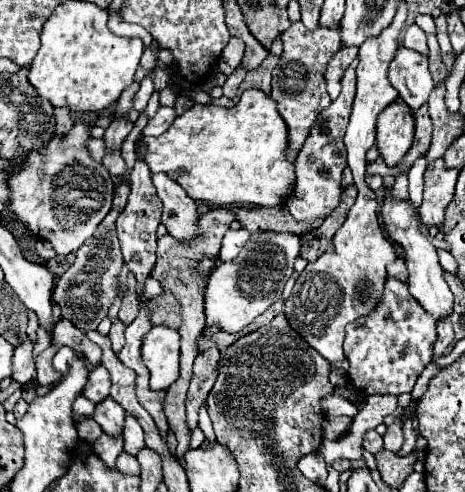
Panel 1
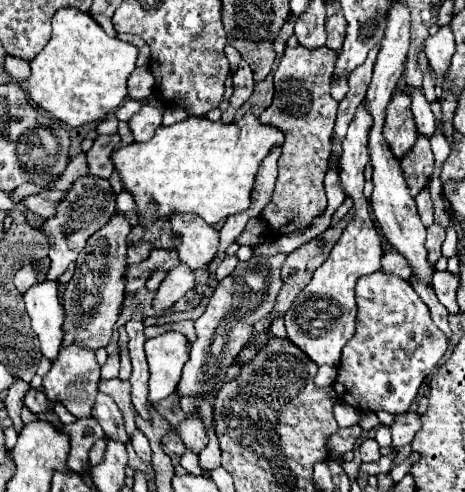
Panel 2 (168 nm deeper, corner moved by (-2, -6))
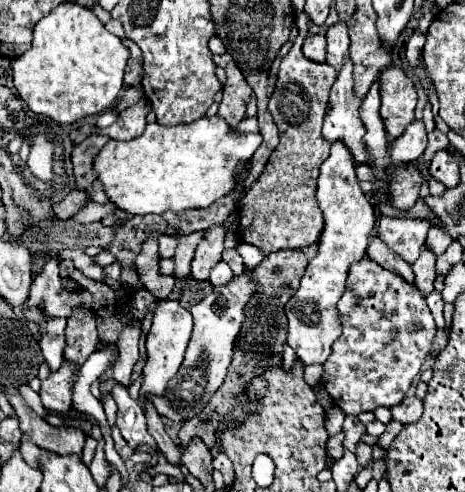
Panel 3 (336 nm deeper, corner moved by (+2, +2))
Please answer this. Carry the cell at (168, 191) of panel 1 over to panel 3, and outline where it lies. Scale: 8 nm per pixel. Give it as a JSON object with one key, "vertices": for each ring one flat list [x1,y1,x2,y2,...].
{"vertices":[[220,224,204,232,204,240,198,244,192,260,192,278,208,280,212,266,222,258,222,250,224,250,224,226]]}

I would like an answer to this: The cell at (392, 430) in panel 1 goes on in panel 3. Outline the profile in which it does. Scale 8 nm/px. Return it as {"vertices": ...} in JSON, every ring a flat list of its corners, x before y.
{"vertices":[[406,396,398,406,392,408,392,420,400,424,412,424,422,416,422,400,416,396]]}

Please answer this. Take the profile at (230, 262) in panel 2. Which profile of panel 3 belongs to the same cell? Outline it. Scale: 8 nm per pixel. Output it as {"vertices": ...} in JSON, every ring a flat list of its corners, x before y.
{"vertices":[[220,260,220,264,216,264,216,266,212,268,212,274,210,274,210,282,212,282,212,286,228,284,230,278,232,278,232,270,230,270,230,266,228,266,224,260]]}

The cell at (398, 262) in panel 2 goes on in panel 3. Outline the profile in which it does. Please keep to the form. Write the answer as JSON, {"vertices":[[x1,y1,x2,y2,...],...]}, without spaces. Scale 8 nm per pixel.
{"vertices":[[382,216,378,224,378,238,400,258,408,260,410,264,418,258,420,246,426,240,430,222,424,218,414,220,398,220]]}

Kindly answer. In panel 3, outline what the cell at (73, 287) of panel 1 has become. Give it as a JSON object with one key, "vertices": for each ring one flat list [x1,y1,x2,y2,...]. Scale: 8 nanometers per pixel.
{"vertices":[[80,304,80,308,76,308,76,316,68,318,64,358,80,366,98,348,98,344,100,338,98,338,96,316,92,310]]}

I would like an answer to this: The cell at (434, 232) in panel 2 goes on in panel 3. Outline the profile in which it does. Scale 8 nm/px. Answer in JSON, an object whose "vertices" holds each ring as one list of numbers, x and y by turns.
{"vertices":[[424,244,420,250,420,258,414,262,414,274,416,274,416,286,422,292,422,296,428,296,434,290,434,264,436,264,436,254]]}

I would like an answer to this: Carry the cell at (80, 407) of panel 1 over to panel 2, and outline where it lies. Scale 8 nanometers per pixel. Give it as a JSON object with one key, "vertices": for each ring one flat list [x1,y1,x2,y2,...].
{"vertices":[[80,418,74,424,70,424,70,428,64,432,70,436,70,456,68,456,68,468,84,474,90,470,90,460,88,460,88,452,94,446,96,440,104,438,104,432,100,428,100,424,94,418]]}

